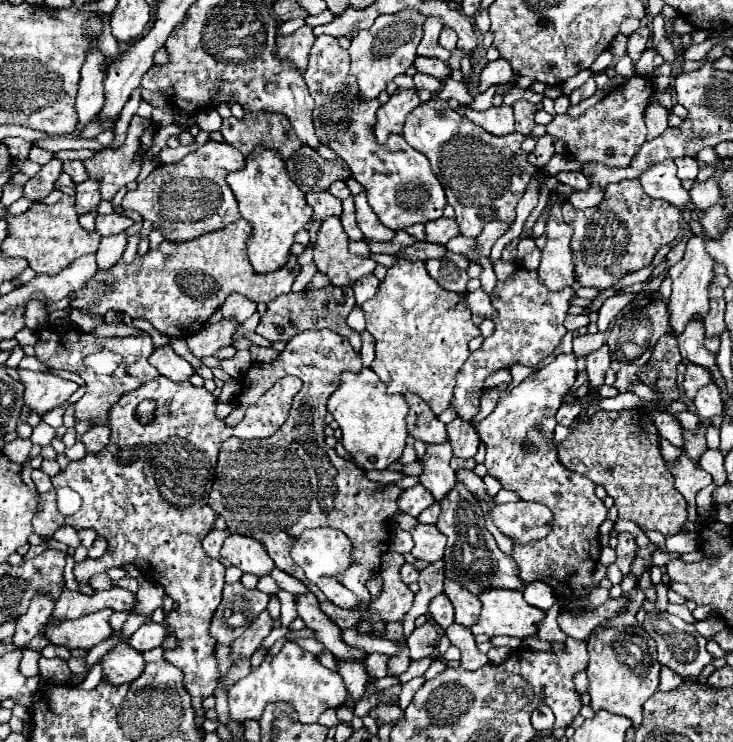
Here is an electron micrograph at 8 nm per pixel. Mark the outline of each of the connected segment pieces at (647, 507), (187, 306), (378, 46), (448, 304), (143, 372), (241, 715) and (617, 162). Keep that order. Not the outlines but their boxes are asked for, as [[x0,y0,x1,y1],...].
[[557,409,687,537],[67,219,299,337],[349,9,425,99],[359,259,479,415],[35,329,159,425],[229,642,347,723],[545,75,653,167]]

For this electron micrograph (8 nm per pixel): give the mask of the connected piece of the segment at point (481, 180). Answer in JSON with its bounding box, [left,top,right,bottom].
[403,99,537,237]

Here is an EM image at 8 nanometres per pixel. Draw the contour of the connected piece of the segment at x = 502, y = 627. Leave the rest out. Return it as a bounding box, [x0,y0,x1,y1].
[471,589,545,639]

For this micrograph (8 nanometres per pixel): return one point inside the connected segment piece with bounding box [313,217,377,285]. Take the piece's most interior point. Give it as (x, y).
(331, 256)

